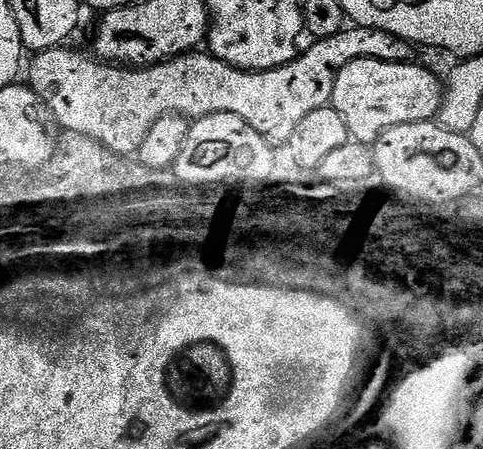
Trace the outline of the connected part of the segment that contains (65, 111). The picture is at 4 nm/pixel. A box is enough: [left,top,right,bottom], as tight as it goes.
[25,25,413,154]

